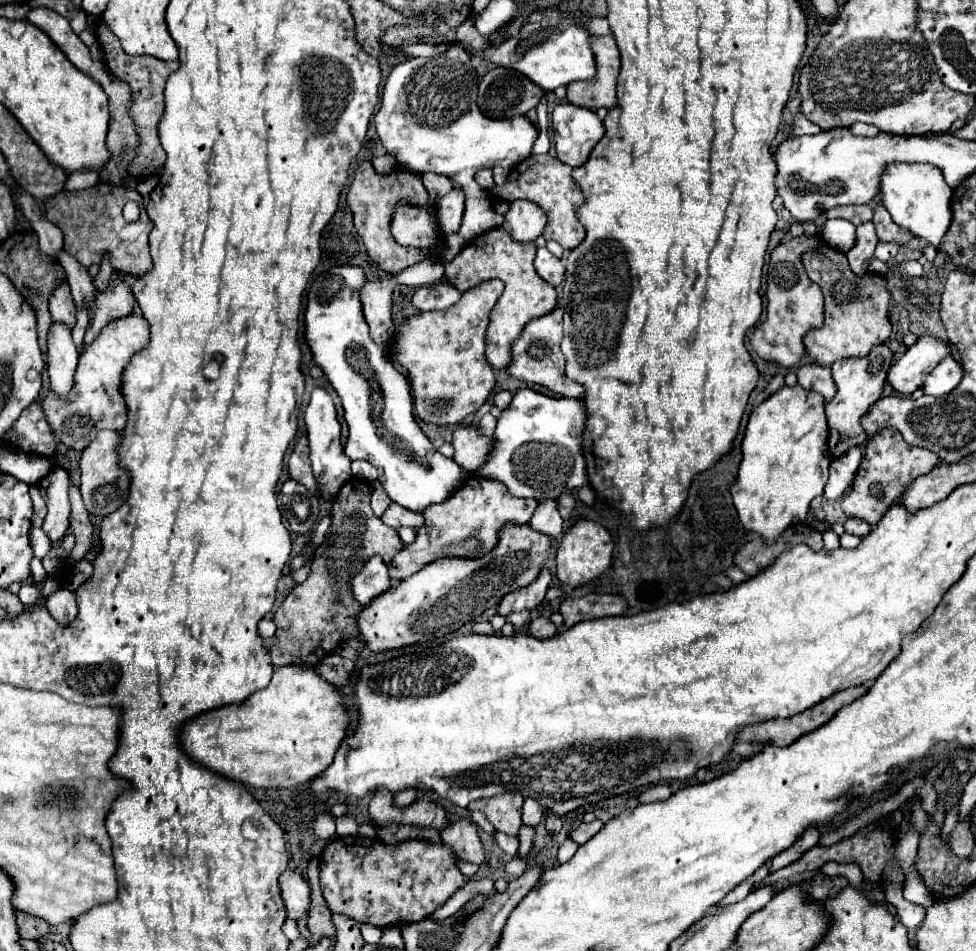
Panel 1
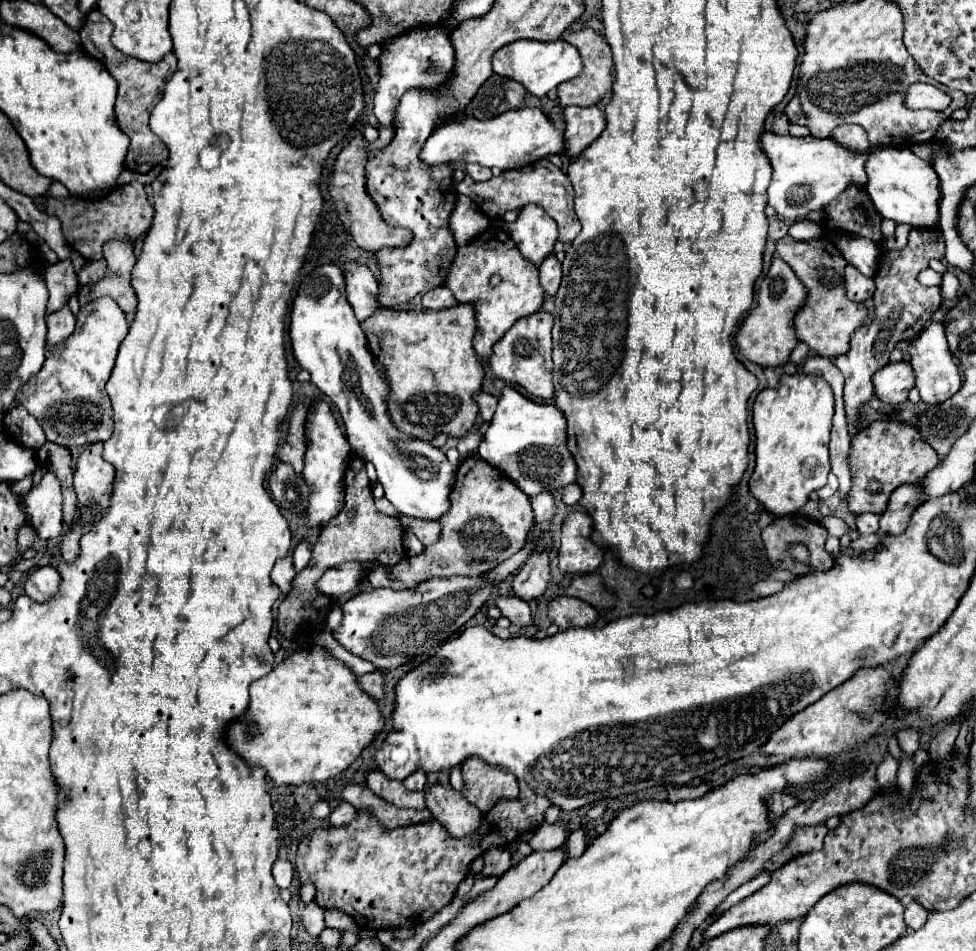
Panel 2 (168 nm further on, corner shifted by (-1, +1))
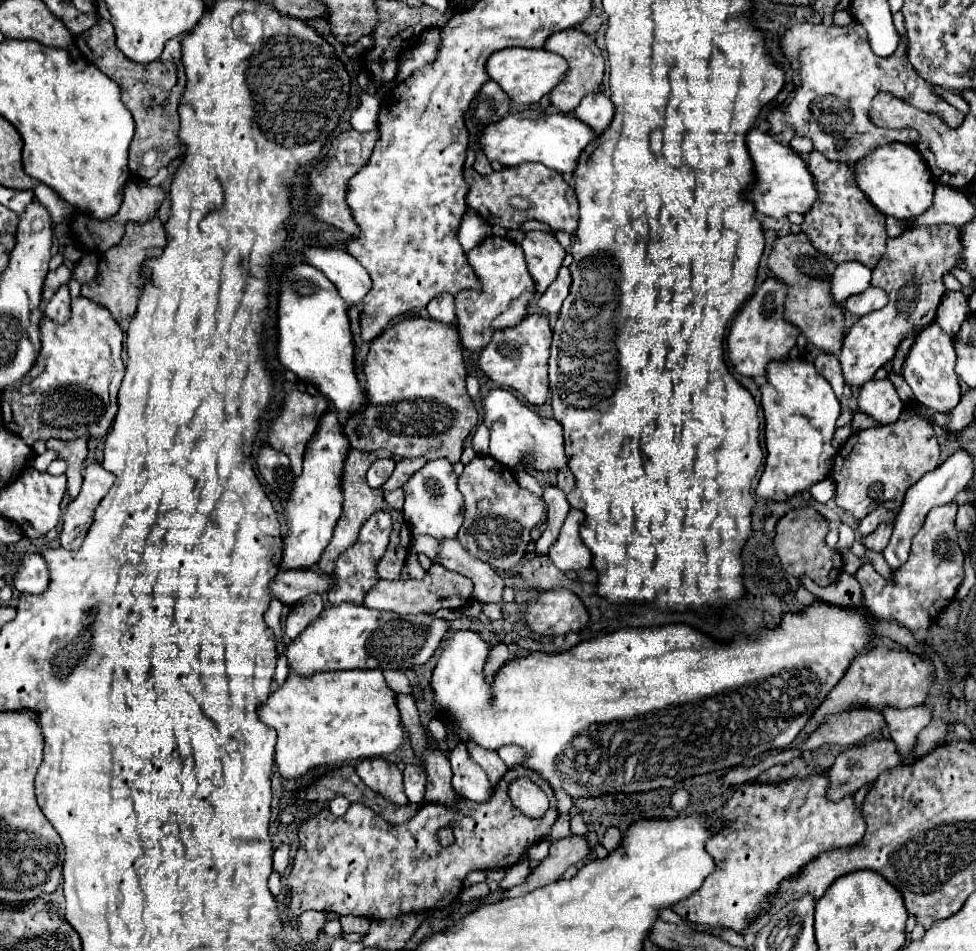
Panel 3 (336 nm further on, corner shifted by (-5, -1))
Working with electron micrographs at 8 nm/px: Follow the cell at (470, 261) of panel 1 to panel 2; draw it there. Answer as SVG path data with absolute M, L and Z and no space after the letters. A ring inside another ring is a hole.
M496 226L482 232L474 242L458 248L446 286L458 304L472 304L476 312L474 350L482 358L490 356L494 342L498 342L498 338L502 338L502 334L518 318L536 312L544 300L544 290L538 280L538 268L530 266L514 246L510 234ZM494 274L502 278L498 286L490 286L490 276Z

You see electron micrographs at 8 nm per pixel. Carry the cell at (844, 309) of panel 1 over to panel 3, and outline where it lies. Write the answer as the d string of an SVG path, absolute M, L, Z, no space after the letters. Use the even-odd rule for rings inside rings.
M802 232L776 238L774 250L768 258L768 268L776 278L790 284L784 312L786 320L798 326L806 340L812 342L816 348L830 354L838 354L846 334L846 324L844 308L840 304L834 304L834 298L830 296L830 270L836 268L834 262L828 256L822 256L822 252L818 252L810 244L810 238Z

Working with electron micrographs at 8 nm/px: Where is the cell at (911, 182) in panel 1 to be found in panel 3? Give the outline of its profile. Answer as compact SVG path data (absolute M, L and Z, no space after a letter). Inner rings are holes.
M894 142L888 146L880 146L868 156L860 158L854 164L854 168L860 190L886 216L894 216L898 220L910 220L912 216L924 214L934 202L934 182L928 172L928 166L918 154L918 150L908 144Z

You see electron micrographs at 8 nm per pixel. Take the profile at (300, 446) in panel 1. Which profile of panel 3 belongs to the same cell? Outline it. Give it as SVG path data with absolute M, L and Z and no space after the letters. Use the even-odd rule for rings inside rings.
M286 382L284 384L286 388L286 402L284 402L284 408L280 412L280 416L272 422L270 426L270 432L268 432L268 444L280 452L284 452L290 462L292 462L292 472L298 476L302 474L302 458L304 458L304 450L306 450L306 444L308 440L312 438L316 426L318 426L318 420L320 416L324 414L324 410L328 408L328 402L326 398L318 392L318 388L314 388L312 384L308 382Z

